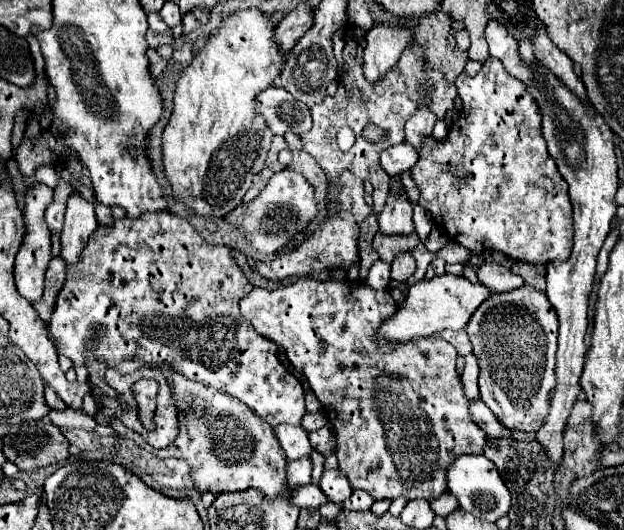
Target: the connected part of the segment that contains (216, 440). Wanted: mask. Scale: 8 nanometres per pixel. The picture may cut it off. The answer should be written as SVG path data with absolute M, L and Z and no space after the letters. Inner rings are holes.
M163 365L163 373L167 375L173 387L173 397L179 407L181 431L167 449L153 449L153 455L177 457L187 461L191 465L193 481L201 491L223 493L247 491L253 487L265 493L269 499L279 499L281 495L287 495L289 501L299 509L319 509L321 505L329 503L329 499L325 499L325 493L321 493L317 485L305 485L287 491L287 455L285 451L281 451L273 429L263 419L253 415L247 405L237 403L237 399L221 391L213 391L211 387L205 387L197 381L189 381L183 375L175 373L171 367ZM183 425L187 429L187 435L183 435Z

